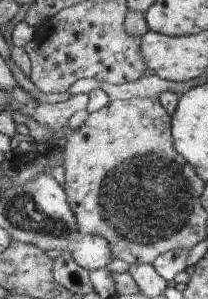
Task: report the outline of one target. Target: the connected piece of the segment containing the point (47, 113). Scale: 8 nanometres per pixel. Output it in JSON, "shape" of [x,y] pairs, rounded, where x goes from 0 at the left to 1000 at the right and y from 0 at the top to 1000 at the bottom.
{"shape":[[[423,311],[346,318],[317,338],[269,344],[188,344],[159,375],[163,401],[245,435],[284,435],[322,421],[337,388],[423,355]]]}

